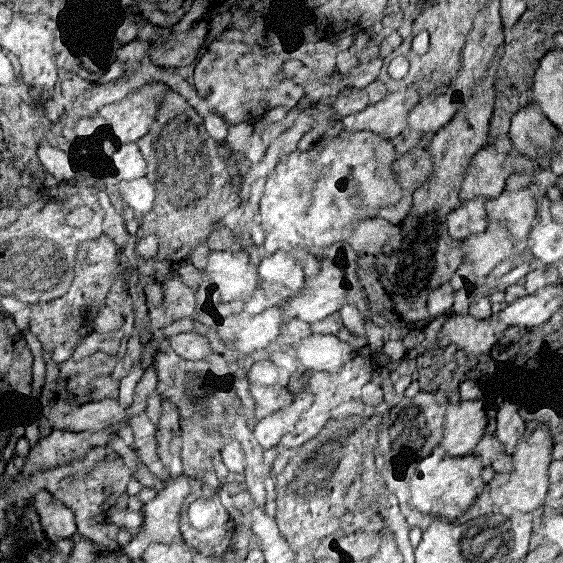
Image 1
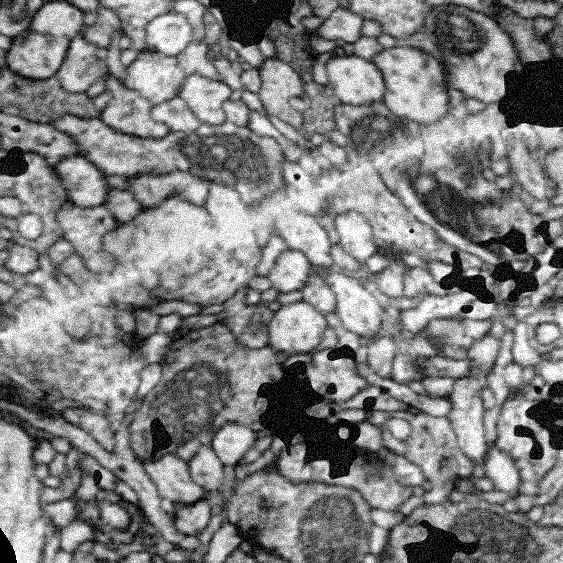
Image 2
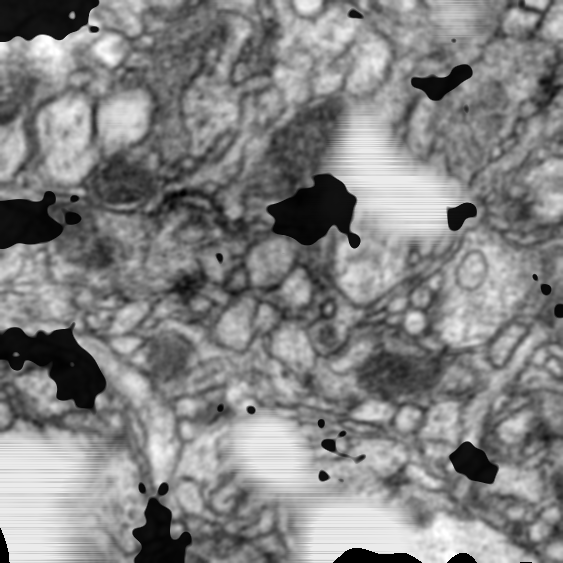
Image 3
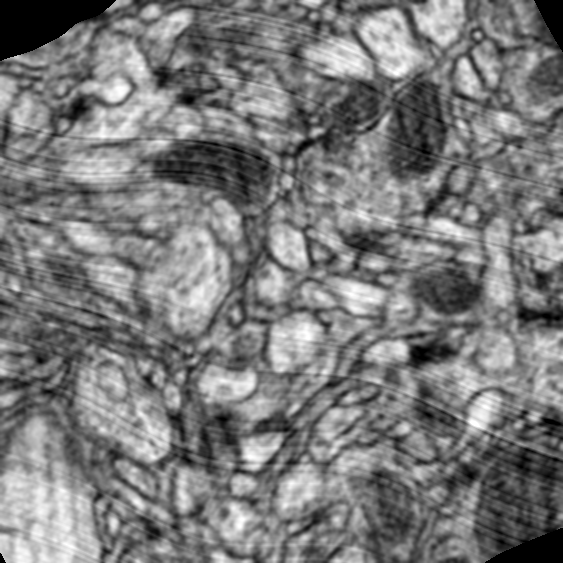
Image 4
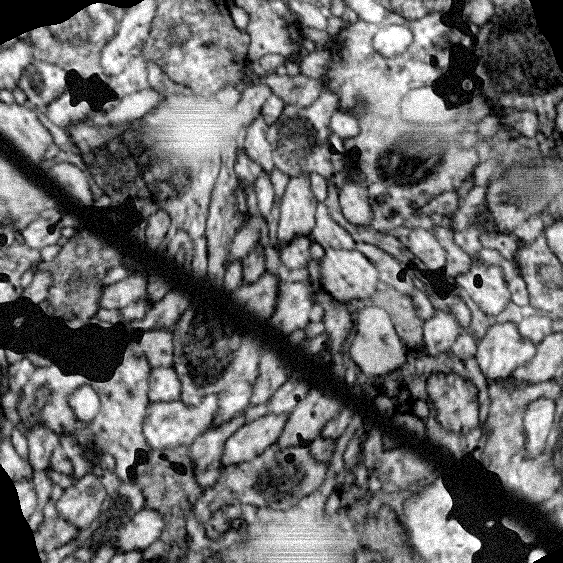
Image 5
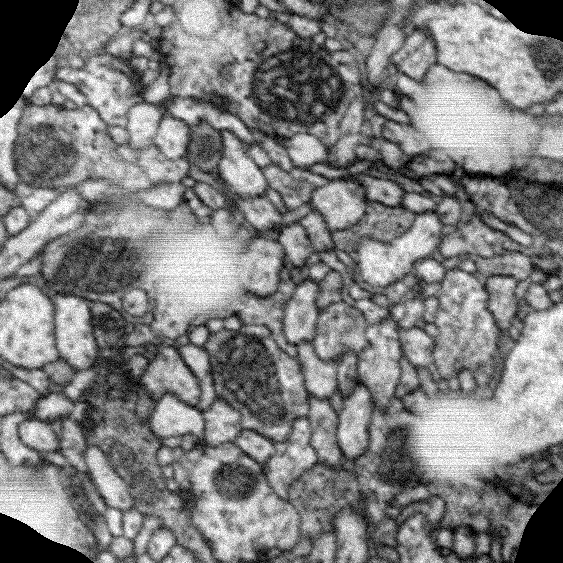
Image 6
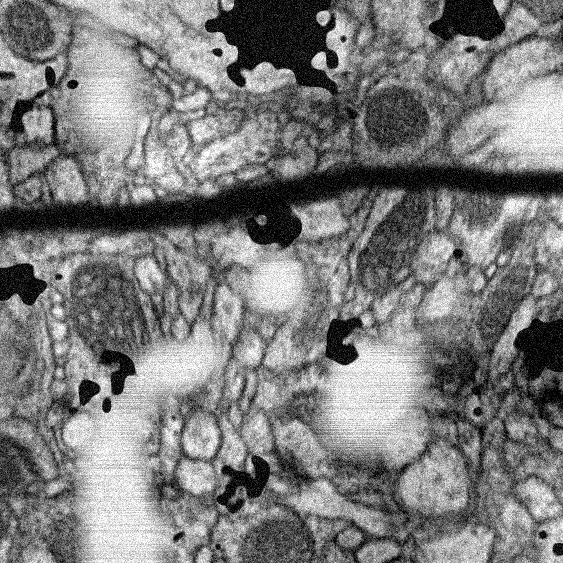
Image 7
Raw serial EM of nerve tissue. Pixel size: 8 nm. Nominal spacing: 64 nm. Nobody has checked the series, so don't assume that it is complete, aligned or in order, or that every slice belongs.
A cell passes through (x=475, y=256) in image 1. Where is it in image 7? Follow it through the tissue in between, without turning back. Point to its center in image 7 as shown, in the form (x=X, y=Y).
(x=433, y=256)

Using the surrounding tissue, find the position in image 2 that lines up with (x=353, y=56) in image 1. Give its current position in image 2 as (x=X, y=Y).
(x=24, y=281)

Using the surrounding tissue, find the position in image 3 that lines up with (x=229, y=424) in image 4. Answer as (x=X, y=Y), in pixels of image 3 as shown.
(x=374, y=378)

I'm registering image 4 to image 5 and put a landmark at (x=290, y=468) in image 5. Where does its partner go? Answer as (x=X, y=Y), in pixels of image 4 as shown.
(x=75, y=282)

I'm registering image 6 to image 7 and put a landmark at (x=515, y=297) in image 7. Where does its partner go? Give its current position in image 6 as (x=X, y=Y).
(x=132, y=487)

